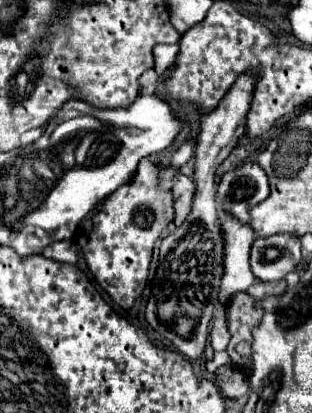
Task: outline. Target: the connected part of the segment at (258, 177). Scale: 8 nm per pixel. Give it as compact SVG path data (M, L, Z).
M246 162L222 176L218 184L218 200L240 222L250 222L250 208L266 200L270 194L268 176L258 162Z

